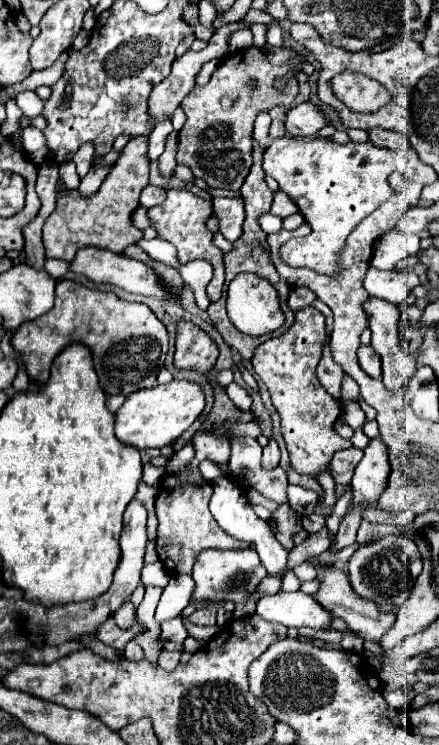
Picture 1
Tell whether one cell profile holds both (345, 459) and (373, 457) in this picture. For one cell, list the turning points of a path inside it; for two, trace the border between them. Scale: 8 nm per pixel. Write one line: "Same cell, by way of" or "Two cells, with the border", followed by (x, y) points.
Two cells, with the border (350, 486), (354, 475), (354, 470), (356, 469), (356, 466), (360, 463), (360, 460), (363, 458), (363, 451)

